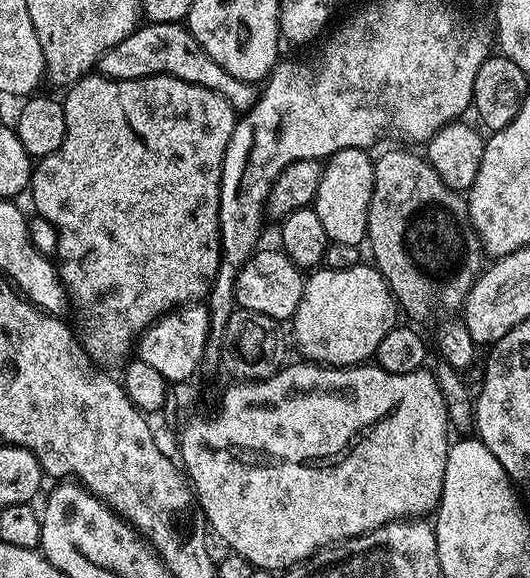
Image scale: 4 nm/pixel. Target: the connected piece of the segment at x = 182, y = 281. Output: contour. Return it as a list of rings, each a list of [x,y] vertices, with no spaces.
[[[90,73],[83,78],[78,79],[64,92],[63,102],[65,105],[65,116],[67,117],[67,137],[63,141],[63,145],[55,153],[51,153],[47,157],[36,160],[33,168],[33,174],[29,180],[27,188],[28,194],[33,194],[33,207],[40,218],[51,221],[51,225],[55,225],[57,230],[57,253],[55,262],[57,264],[57,272],[61,274],[61,280],[65,286],[65,290],[71,300],[72,306],[77,306],[77,323],[75,322],[75,335],[80,342],[82,349],[88,353],[89,358],[94,360],[96,366],[101,369],[120,368],[134,354],[135,344],[141,338],[143,332],[160,319],[162,315],[169,314],[170,311],[186,306],[190,303],[202,302],[208,296],[209,291],[213,288],[215,277],[219,273],[219,261],[221,260],[221,234],[219,233],[219,197],[221,196],[221,170],[223,169],[223,161],[227,153],[227,145],[231,141],[231,133],[235,129],[239,115],[234,111],[233,106],[227,102],[219,93],[215,93],[211,89],[207,89],[203,85],[191,85],[187,81],[183,81],[174,75],[148,75],[147,77],[139,77],[138,79],[109,79],[106,75],[100,73]]]

